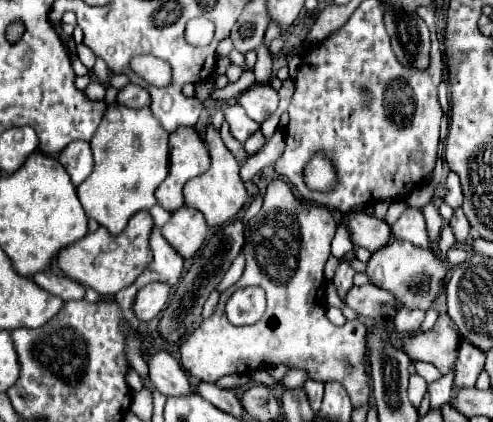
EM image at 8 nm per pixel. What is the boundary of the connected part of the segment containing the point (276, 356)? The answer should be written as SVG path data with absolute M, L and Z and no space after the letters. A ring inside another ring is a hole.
M279 178L271 180L261 212L245 228L243 254L247 264L243 276L229 288L231 294L243 286L261 286L267 294L267 310L257 324L235 326L225 316L225 298L219 300L213 316L205 318L187 342L181 344L181 364L185 372L203 382L217 382L225 374L245 374L285 362L293 368L307 370L309 378L341 382L353 406L369 402L365 324L353 320L343 326L333 326L325 316L323 266L331 254L335 230L337 222L325 206L301 202L285 182L279 182ZM267 274L275 274L275 282Z

